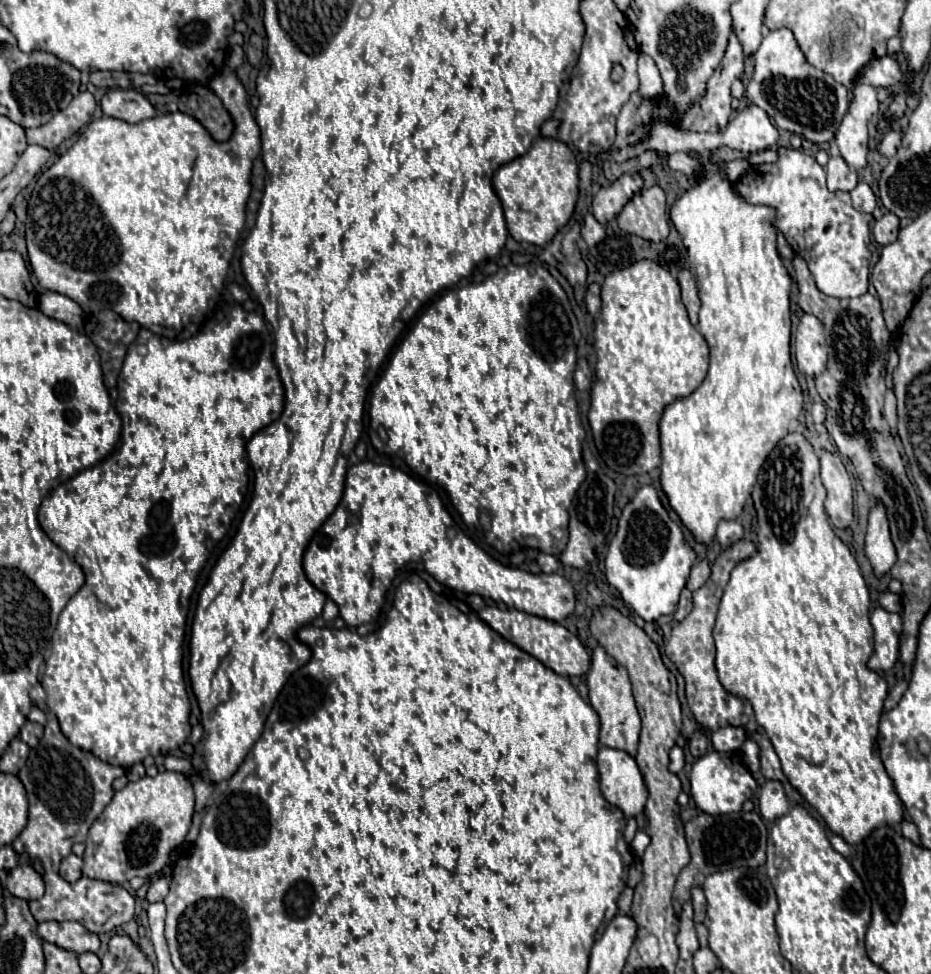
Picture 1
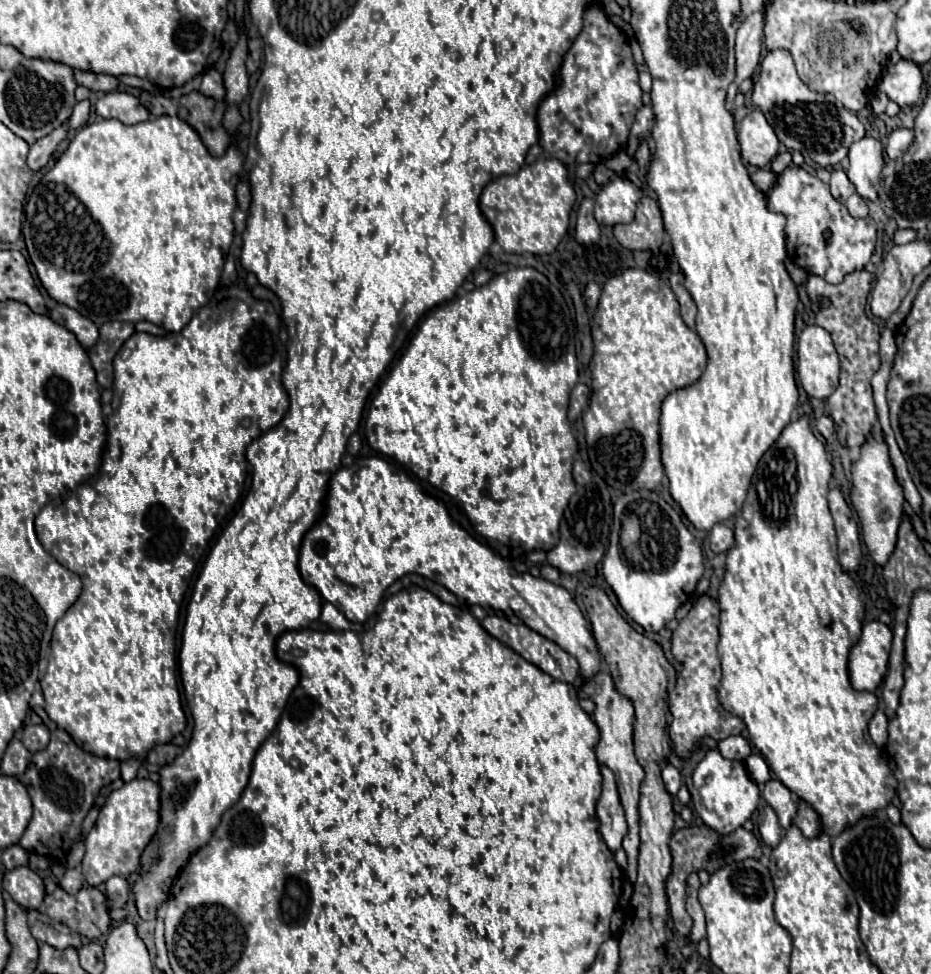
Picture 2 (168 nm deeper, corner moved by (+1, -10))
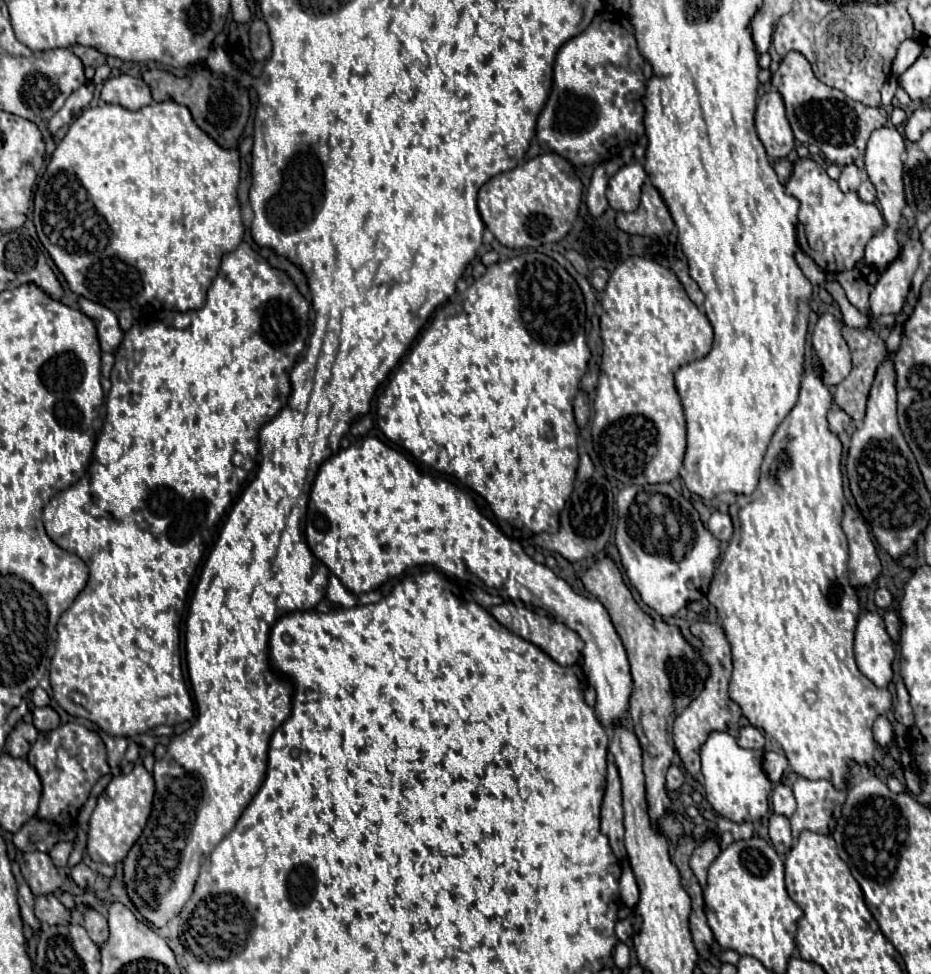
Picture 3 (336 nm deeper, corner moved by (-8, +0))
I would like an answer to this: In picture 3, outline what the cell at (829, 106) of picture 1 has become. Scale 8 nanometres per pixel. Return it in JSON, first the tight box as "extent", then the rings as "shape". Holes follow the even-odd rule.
{"extent":[771,52,889,166],"shape":[[[789,52],[783,58],[771,82],[773,88],[777,88],[785,100],[787,118],[795,138],[803,144],[817,144],[831,164],[837,166],[853,164],[857,158],[865,154],[865,146],[871,132],[887,124],[889,114],[885,108],[869,108],[853,100],[849,100],[847,108],[847,96],[841,90],[825,86],[821,80],[817,80],[809,60],[799,52]]]}

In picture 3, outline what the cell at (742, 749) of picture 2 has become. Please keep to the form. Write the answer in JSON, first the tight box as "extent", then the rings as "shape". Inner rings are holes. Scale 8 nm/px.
{"extent":[739,726,765,750],"shape":[[[745,726],[739,732],[739,746],[741,748],[751,748],[751,750],[763,750],[765,736],[763,736],[763,732],[759,728]]]}

